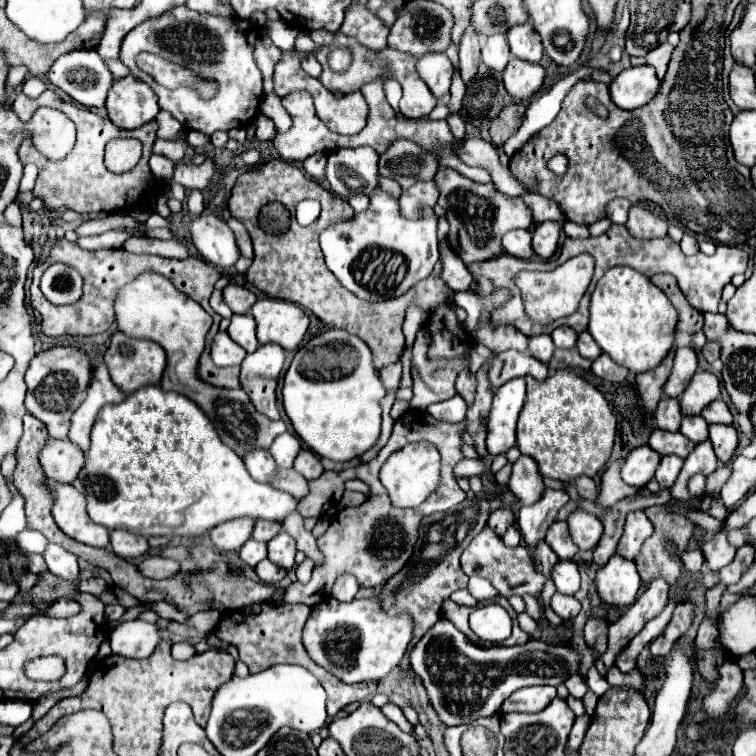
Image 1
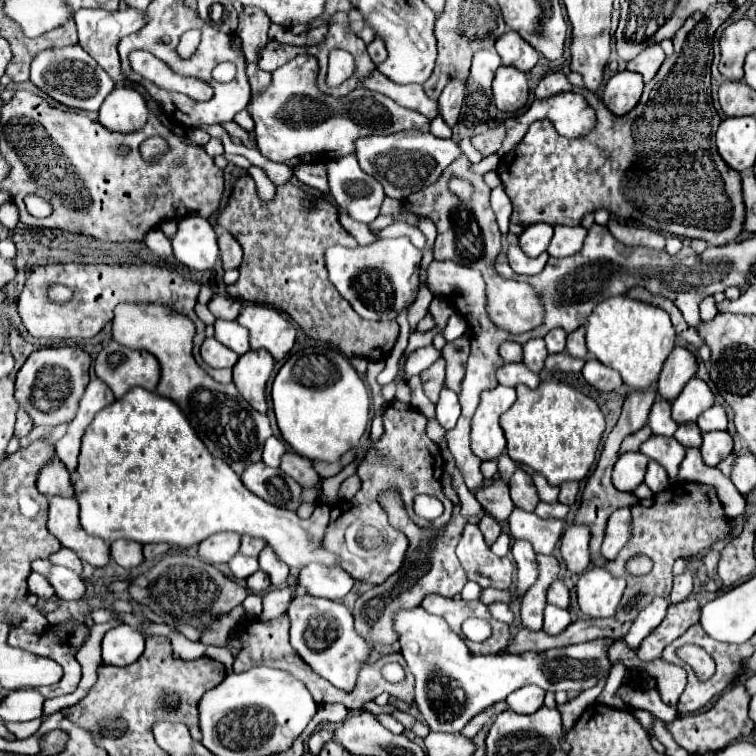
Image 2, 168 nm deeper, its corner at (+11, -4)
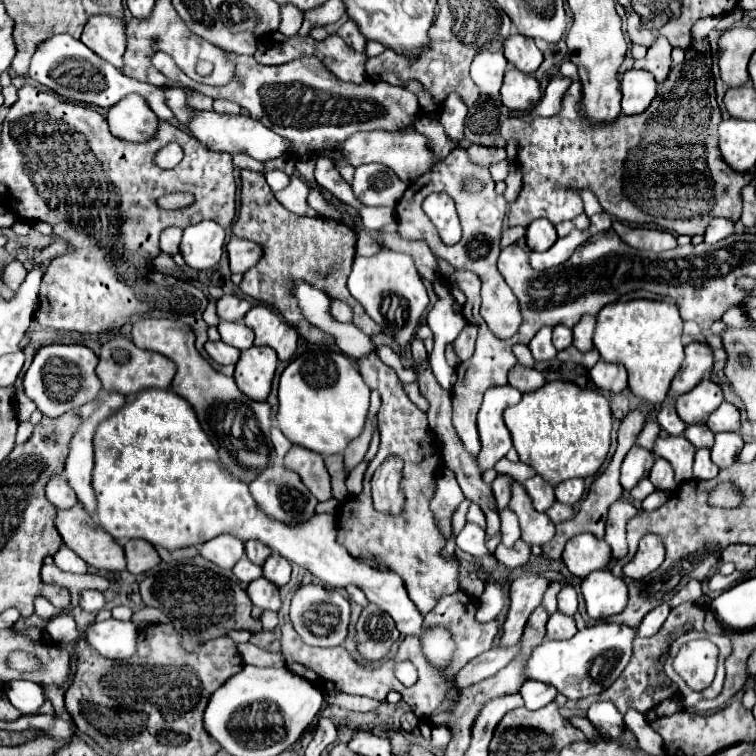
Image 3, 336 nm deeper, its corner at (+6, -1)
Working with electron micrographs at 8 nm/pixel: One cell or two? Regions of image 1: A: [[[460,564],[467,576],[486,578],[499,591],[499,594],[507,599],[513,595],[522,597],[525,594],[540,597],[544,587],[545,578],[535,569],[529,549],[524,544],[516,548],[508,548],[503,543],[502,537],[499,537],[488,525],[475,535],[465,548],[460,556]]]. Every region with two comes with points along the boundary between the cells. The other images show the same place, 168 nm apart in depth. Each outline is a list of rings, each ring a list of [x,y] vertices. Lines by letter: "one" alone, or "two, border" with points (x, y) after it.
A: one

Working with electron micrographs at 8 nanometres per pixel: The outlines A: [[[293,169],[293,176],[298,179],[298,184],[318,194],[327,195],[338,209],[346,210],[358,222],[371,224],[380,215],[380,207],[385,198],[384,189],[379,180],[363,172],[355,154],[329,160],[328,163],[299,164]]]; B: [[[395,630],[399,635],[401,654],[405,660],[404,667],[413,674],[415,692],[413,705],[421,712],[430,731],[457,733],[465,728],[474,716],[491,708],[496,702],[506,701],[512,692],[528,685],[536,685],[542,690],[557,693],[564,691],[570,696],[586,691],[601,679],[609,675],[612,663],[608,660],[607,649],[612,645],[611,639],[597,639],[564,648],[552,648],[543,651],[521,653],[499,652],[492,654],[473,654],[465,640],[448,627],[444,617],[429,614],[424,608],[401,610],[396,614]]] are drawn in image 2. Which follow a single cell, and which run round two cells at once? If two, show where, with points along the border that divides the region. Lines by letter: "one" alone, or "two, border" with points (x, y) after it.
A: two, border (325, 163), (326, 179), (327, 195)
B: one

